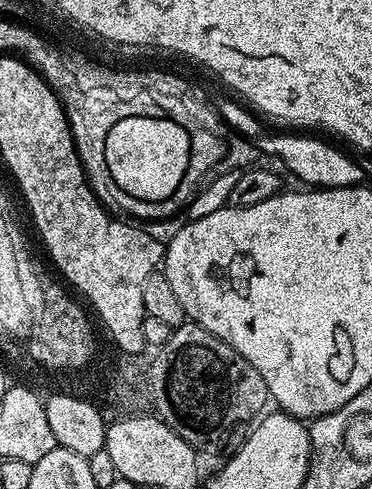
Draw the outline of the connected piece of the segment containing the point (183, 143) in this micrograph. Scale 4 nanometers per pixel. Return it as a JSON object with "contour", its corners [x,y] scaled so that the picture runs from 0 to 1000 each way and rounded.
{"contour":[[[328,239],[285,282],[285,329],[306,370],[366,401],[452,401],[511,331],[511,282],[478,249],[435,239]]]}

